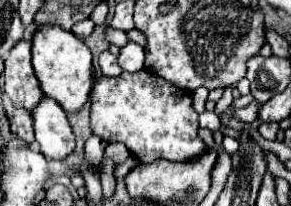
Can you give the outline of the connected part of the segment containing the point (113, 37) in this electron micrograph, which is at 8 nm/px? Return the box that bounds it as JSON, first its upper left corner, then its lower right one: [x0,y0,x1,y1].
[106,28,130,46]

